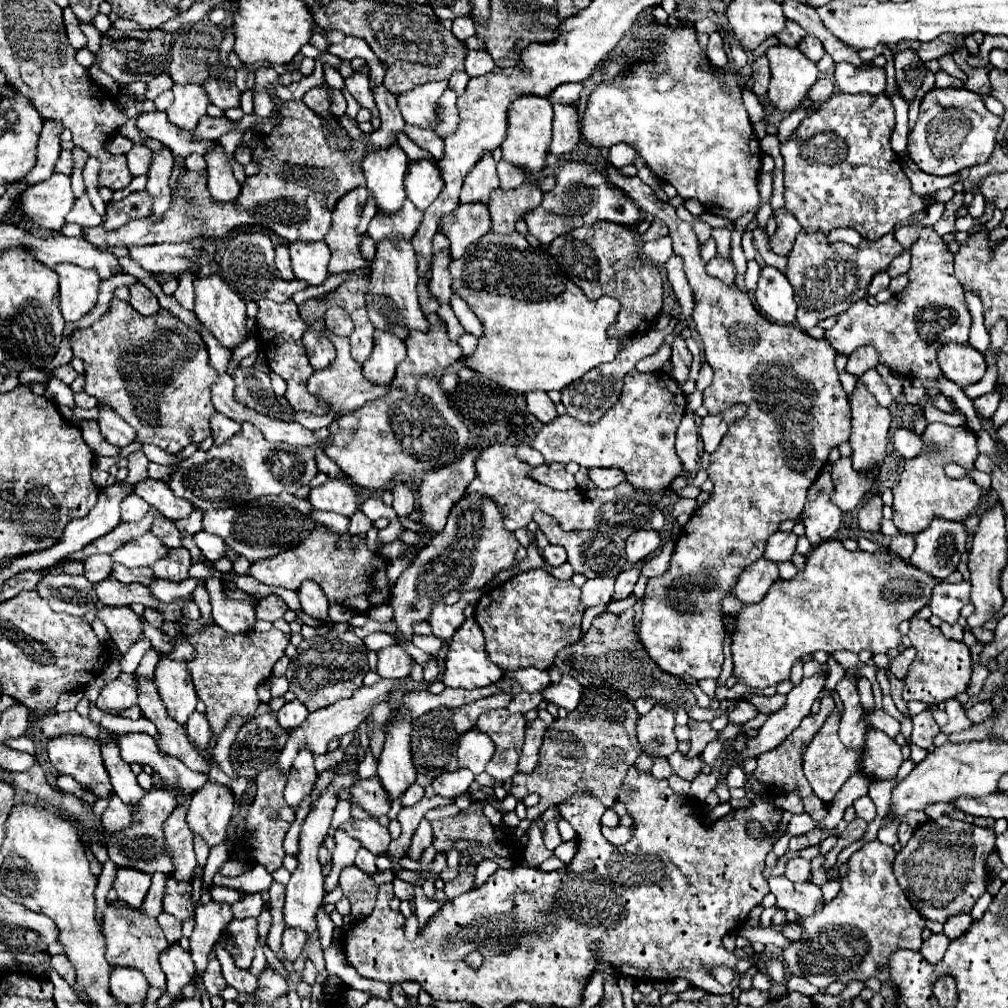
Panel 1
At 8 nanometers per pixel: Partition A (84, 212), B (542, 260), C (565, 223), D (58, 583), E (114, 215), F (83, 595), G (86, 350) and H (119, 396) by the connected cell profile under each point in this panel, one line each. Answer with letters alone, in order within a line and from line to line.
A
B
C
D F
E
G H

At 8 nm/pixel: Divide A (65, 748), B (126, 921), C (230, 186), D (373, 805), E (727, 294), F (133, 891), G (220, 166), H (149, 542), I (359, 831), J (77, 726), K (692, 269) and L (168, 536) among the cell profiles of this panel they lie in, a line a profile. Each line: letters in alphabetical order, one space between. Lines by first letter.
A
B
C G
D
E K
F
H
I
J
L

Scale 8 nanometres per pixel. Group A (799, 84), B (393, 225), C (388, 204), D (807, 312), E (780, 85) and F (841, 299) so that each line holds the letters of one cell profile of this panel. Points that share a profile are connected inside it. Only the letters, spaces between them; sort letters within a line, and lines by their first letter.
A E
B
C
D F

